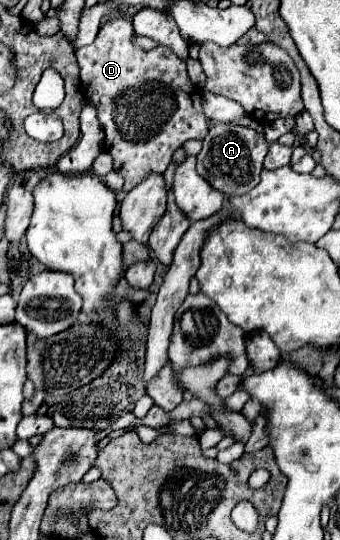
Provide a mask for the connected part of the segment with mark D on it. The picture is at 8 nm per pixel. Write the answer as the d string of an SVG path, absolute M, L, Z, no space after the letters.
M115 17L99 29L97 39L91 45L75 51L81 69L79 75L83 93L97 103L97 117L105 129L105 145L109 145L107 151L113 157L115 171L125 177L125 191L131 191L149 173L165 173L175 149L189 139L203 139L207 135L201 93L199 87L187 77L185 61L163 45L145 51L133 43L133 37L135 33L131 21L125 17Z

